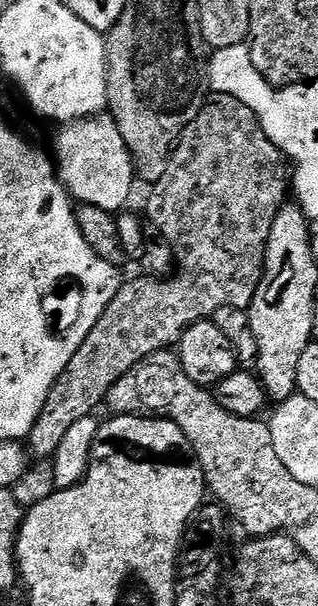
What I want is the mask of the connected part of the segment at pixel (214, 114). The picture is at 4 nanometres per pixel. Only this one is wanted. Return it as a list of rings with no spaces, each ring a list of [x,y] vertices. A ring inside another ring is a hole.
[[[212,94],[210,98],[208,98],[206,102],[204,102],[201,113],[197,113],[197,117],[193,117],[193,121],[190,123],[190,125],[188,125],[187,128],[183,130],[182,137],[179,138],[178,143],[175,144],[174,151],[171,152],[169,169],[165,169],[165,173],[162,175],[162,177],[159,178],[158,183],[154,184],[154,186],[150,188],[150,191],[151,196],[149,196],[147,199],[148,216],[146,215],[146,218],[149,220],[149,223],[149,218],[151,218],[152,225],[155,226],[161,234],[163,234],[160,235],[162,242],[165,242],[172,247],[172,253],[174,255],[174,262],[177,264],[177,270],[170,277],[146,277],[147,279],[135,279],[132,281],[132,283],[129,283],[129,281],[127,281],[122,284],[119,292],[117,292],[116,296],[113,297],[113,301],[109,304],[108,308],[105,309],[103,314],[101,314],[100,320],[97,321],[95,326],[93,326],[92,332],[89,333],[87,338],[85,338],[85,341],[82,342],[81,347],[77,349],[77,353],[73,353],[68,358],[67,368],[64,369],[64,371],[60,371],[59,376],[57,376],[57,378],[53,380],[51,388],[49,389],[49,397],[45,397],[45,405],[41,409],[41,413],[37,413],[37,421],[33,421],[33,429],[27,434],[27,438],[25,440],[26,450],[29,452],[30,458],[32,460],[50,460],[52,457],[54,457],[57,453],[57,449],[61,445],[61,441],[65,437],[65,433],[69,433],[69,429],[73,425],[77,425],[77,421],[81,421],[81,417],[89,417],[90,415],[95,415],[96,412],[98,412],[98,407],[100,406],[102,408],[104,406],[107,394],[109,393],[109,389],[113,389],[113,385],[116,383],[116,381],[118,381],[121,377],[125,377],[125,373],[129,373],[133,368],[135,368],[138,363],[141,362],[142,359],[147,359],[153,353],[157,353],[158,351],[166,351],[168,349],[174,348],[176,344],[178,344],[180,337],[182,337],[192,325],[194,325],[195,323],[200,323],[202,319],[214,316],[214,313],[217,309],[221,309],[222,307],[242,307],[244,309],[250,308],[253,297],[255,296],[255,294],[257,293],[257,289],[259,288],[259,282],[261,282],[263,279],[263,262],[267,259],[267,242],[269,241],[269,233],[273,229],[273,221],[277,217],[277,213],[280,211],[280,209],[282,209],[283,204],[288,202],[289,199],[289,163],[285,158],[283,152],[280,151],[279,147],[277,145],[273,145],[273,141],[269,141],[269,137],[265,135],[265,130],[261,129],[261,125],[259,124],[259,121],[254,115],[252,109],[249,109],[247,105],[243,105],[241,101],[239,101],[235,96]]]

